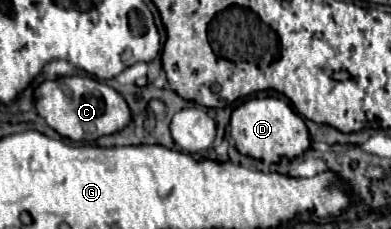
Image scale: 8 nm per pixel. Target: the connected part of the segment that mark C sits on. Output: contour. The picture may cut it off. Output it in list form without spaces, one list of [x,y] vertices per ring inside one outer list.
[[[61,76],[57,80],[43,80],[33,92],[37,114],[61,136],[69,140],[97,140],[99,136],[119,132],[129,122],[129,106],[123,96],[91,76]]]

